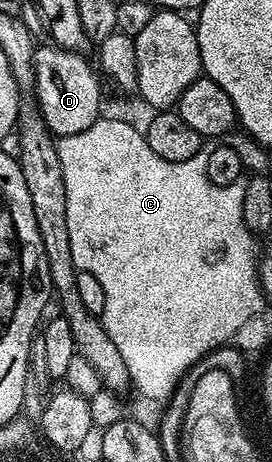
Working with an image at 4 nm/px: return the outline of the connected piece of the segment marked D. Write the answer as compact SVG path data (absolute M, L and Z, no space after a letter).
M38 46L34 52L32 90L37 93L36 110L45 123L46 130L53 137L83 133L83 129L91 129L91 125L95 125L95 121L102 118L102 80L94 66L92 69L81 53L67 47L48 46Z

